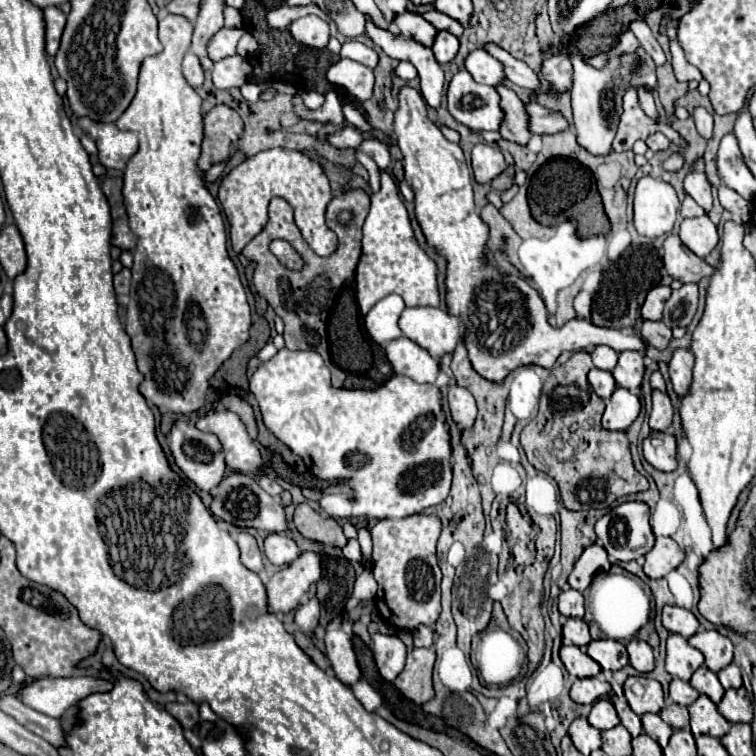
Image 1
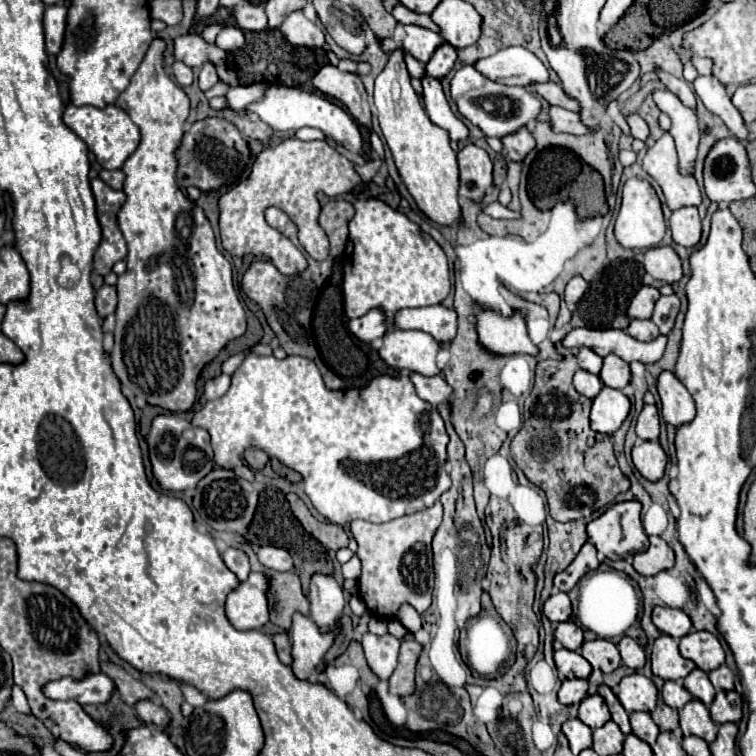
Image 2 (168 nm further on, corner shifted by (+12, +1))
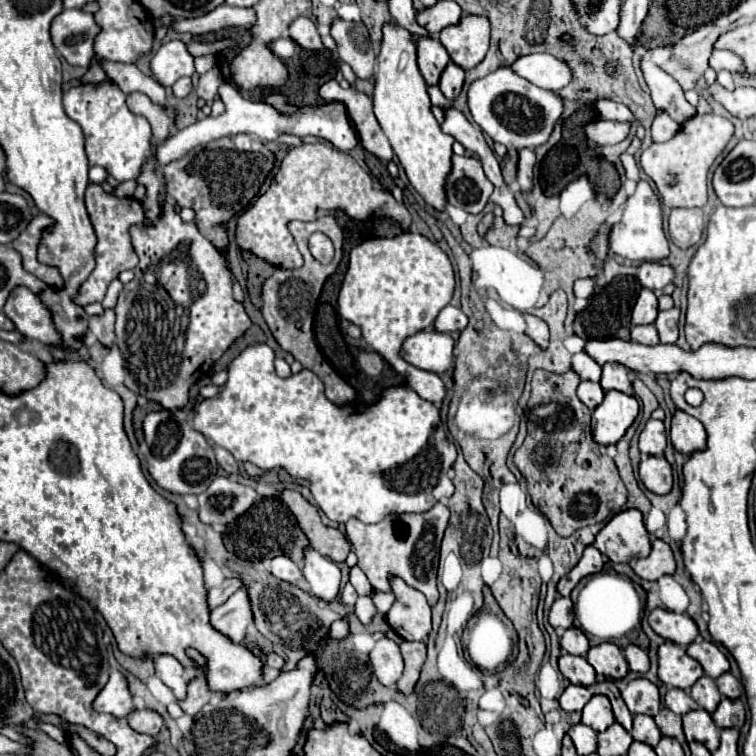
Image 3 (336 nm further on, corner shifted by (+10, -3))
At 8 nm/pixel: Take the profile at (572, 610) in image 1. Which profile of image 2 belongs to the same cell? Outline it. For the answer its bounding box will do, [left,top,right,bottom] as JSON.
[544,590,572,622]

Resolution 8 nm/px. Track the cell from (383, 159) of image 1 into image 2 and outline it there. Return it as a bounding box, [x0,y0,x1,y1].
[246,84,362,152]

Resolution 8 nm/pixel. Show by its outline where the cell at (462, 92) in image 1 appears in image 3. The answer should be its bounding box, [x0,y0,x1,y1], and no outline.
[468,68,562,148]

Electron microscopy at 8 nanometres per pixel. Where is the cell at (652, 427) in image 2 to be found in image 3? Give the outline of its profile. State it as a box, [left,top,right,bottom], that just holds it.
[640,418,666,456]

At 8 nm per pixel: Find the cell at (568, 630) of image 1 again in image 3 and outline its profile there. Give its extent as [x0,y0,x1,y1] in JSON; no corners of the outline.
[560,628,588,656]

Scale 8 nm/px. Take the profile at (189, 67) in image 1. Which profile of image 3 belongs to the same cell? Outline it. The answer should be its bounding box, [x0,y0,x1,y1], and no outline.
[172,76,192,98]

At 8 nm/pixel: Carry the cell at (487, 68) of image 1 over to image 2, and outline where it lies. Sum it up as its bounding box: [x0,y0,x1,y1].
[474,46,550,86]

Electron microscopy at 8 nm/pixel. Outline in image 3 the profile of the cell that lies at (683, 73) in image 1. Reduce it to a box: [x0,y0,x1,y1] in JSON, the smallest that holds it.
[710,50,742,72]

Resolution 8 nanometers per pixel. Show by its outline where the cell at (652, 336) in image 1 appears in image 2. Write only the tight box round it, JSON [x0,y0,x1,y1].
[626,320,660,340]

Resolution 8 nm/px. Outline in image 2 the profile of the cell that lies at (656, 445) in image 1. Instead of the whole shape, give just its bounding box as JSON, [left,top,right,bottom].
[632,442,668,482]

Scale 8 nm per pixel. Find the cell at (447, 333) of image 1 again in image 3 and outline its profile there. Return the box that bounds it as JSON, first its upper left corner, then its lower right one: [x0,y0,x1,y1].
[434,306,468,334]

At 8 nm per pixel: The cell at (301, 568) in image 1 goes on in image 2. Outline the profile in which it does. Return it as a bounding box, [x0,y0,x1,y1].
[226,572,268,630]

